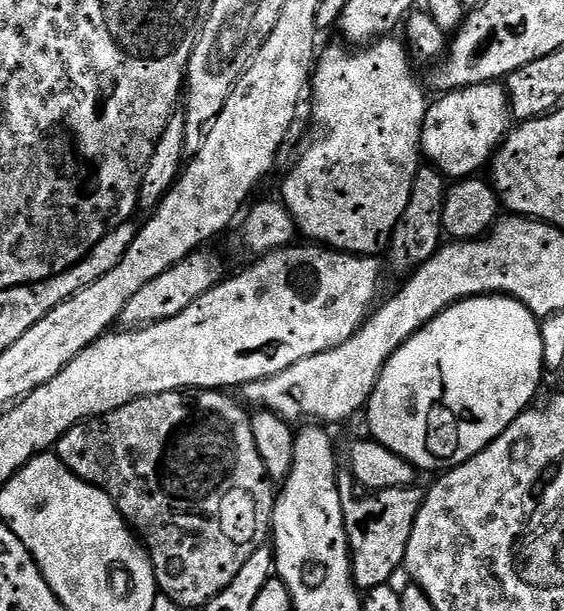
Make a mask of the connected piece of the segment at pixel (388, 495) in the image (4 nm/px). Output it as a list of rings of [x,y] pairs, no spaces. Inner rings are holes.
[[[350,470],[340,471],[337,479],[341,494],[341,510],[345,514],[347,541],[351,543],[351,577],[355,580],[356,588],[366,590],[382,584],[390,584],[391,577],[403,568],[405,550],[409,550],[409,534],[413,534],[413,522],[417,522],[417,514],[423,505],[424,489],[422,487],[419,489],[419,486],[394,488],[374,494],[363,494],[363,497],[359,497],[355,476]]]

